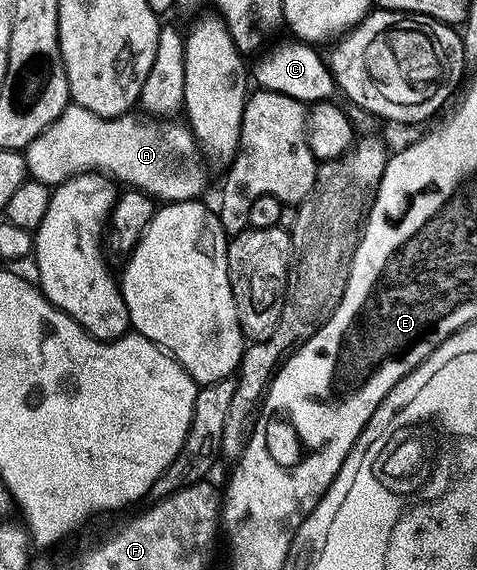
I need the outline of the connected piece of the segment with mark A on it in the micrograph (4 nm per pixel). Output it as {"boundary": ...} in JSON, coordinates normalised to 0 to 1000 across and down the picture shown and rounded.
{"boundary":[[[149,181],[130,209],[109,214],[109,221],[67,242],[50,263],[61,314],[119,326],[134,314],[130,295],[208,300],[346,356],[417,349],[436,319],[430,286],[403,230],[388,219],[371,221],[365,211],[285,198],[222,209],[193,200],[193,193],[176,193],[176,186]]]}

